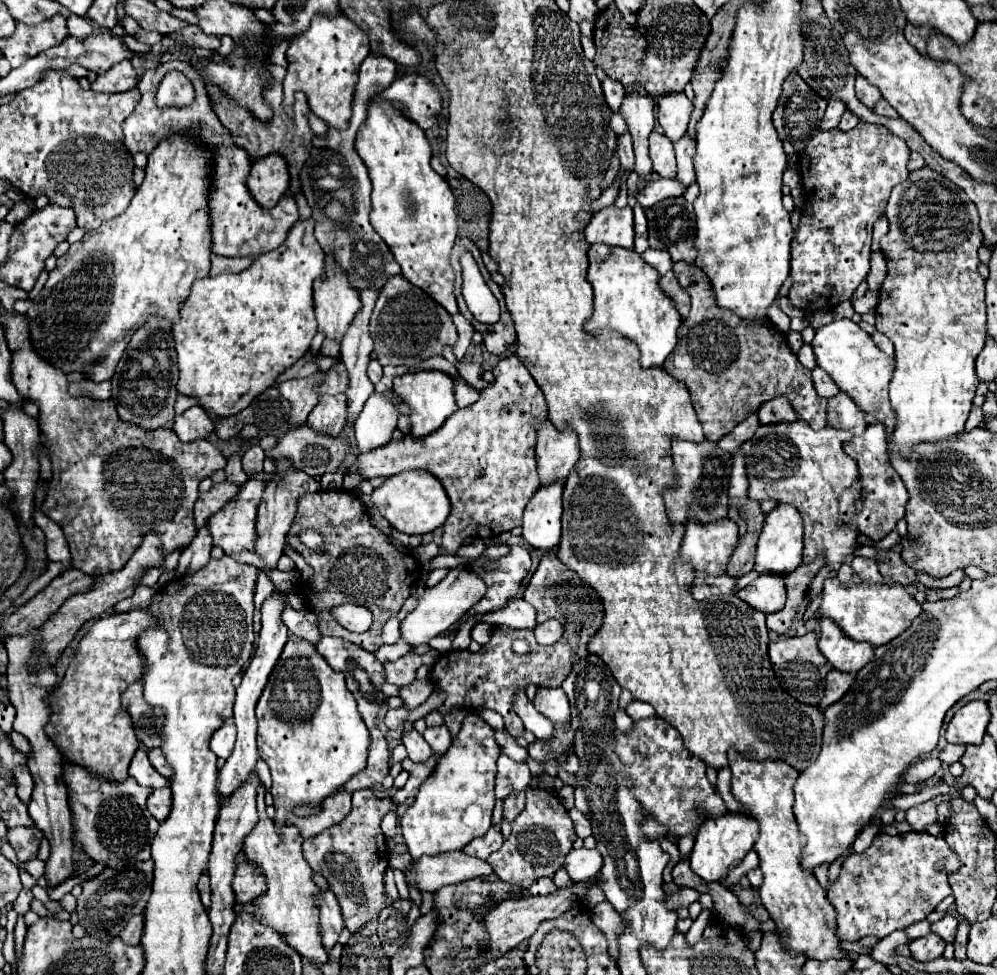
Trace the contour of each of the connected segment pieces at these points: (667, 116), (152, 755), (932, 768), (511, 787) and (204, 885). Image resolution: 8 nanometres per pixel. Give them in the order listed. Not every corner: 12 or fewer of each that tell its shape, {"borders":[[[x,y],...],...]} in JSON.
{"borders":[[[684,92],[660,102],[658,122],[672,142],[686,134],[692,104]],[[150,748],[148,758],[162,776],[172,776],[160,748]],[[924,758],[906,770],[910,784],[934,776],[942,762]],[[498,758],[496,798],[506,800],[526,790],[530,770],[526,762]],[[206,874],[198,882],[204,908],[210,908],[210,882]]]}

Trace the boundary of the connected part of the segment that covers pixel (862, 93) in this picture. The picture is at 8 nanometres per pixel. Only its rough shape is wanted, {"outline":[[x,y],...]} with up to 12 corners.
{"outline":[[862,76],[856,78],[856,96],[868,108],[882,98],[880,90]]}

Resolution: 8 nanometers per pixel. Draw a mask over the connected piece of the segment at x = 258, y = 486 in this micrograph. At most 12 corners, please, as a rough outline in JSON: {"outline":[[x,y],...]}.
{"outline":[[248,480],[208,520],[214,546],[238,562],[252,554],[266,482]]}

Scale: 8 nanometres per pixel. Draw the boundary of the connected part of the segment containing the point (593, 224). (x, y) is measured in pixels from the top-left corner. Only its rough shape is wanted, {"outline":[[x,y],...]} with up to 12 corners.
{"outline":[[632,208],[594,214],[590,244],[634,248]]}

